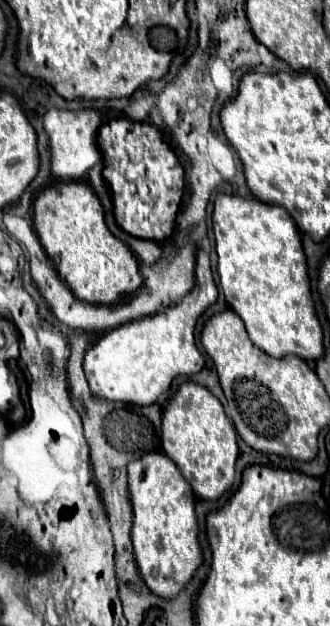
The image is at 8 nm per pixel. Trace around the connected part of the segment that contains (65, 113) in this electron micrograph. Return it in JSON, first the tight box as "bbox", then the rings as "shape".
{"bbox":[44,108,104,180],"shape":[[[52,108],[52,116],[50,116],[50,112],[48,112],[48,116],[44,118],[44,128],[46,128],[48,136],[50,136],[50,150],[52,150],[52,174],[54,174],[56,178],[60,178],[60,180],[80,180],[82,176],[86,176],[86,174],[88,174],[88,170],[90,170],[96,162],[100,162],[100,160],[102,160],[102,152],[98,152],[98,140],[96,140],[96,136],[98,136],[98,128],[100,128],[102,120],[104,120],[104,116],[102,116],[96,108],[78,108],[78,110],[58,110],[58,108]]]}

